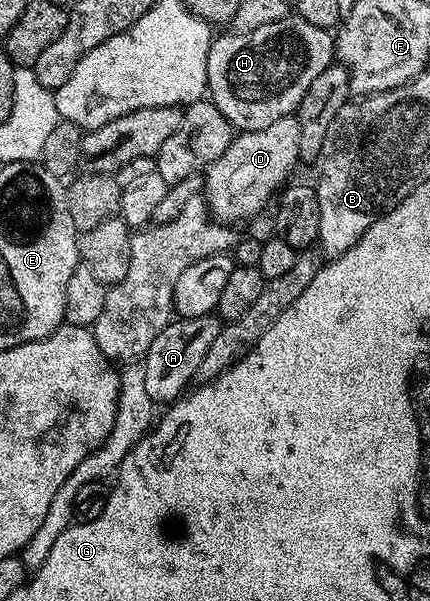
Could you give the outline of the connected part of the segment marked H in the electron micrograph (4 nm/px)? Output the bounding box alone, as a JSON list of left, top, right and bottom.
[207,16,334,132]

